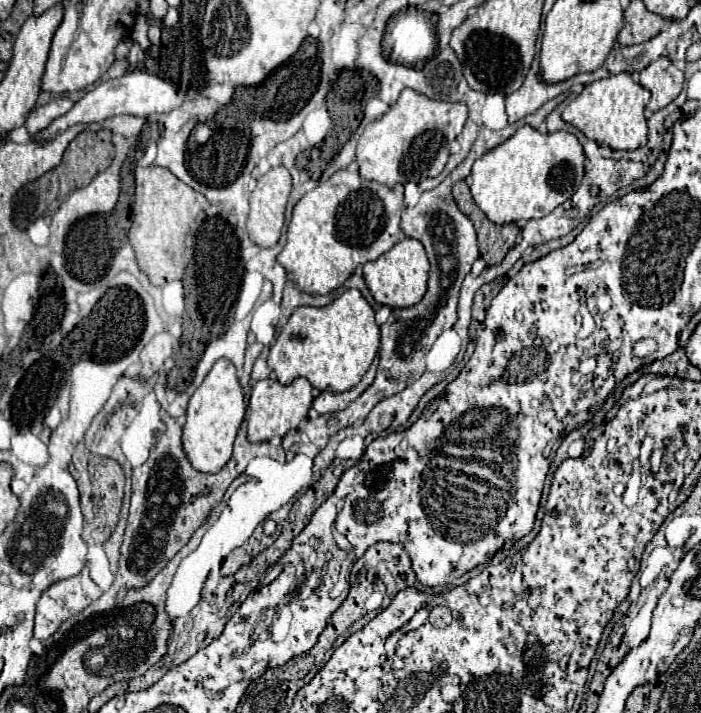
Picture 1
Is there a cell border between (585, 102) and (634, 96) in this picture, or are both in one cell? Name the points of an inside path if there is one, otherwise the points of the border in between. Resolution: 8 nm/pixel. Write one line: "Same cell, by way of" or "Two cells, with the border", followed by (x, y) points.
Same cell, by way of (599, 93), (605, 84)

